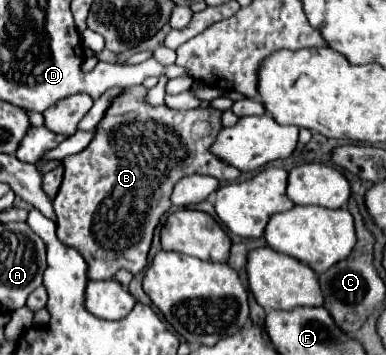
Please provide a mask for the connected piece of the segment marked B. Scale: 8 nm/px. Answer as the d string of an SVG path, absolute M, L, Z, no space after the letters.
M133 86L133 88L127 88L123 96L119 96L111 108L107 110L105 118L99 122L99 130L95 134L95 138L91 140L91 144L75 154L75 156L69 156L67 160L63 160L63 168L65 168L65 178L63 178L63 184L61 184L61 190L57 194L57 198L53 200L53 206L55 206L55 216L57 216L57 236L63 244L69 244L73 248L77 248L83 258L87 260L89 264L89 280L109 280L115 276L117 270L125 268L129 270L131 274L137 274L141 272L145 266L147 266L147 254L149 254L149 248L151 248L151 238L153 238L153 232L155 232L155 226L159 224L161 216L171 208L171 190L173 186L177 184L177 180L181 180L183 176L191 176L191 174L209 174L217 180L235 180L239 178L239 170L237 168L231 168L227 164L223 164L221 160L217 160L211 152L209 152L209 146L215 142L215 136L217 132L221 130L221 112L219 110L213 110L213 108L203 108L203 110L169 110L167 106L159 106L159 108L153 108L149 104L145 104L145 94L147 90L143 86Z

